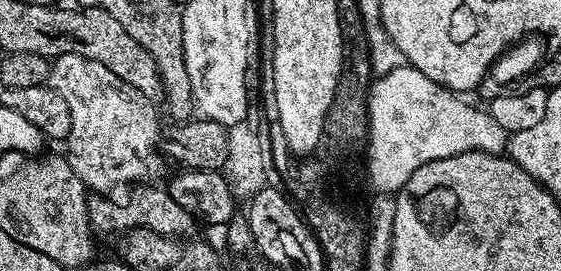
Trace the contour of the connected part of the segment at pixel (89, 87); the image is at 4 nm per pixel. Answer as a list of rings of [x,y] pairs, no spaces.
[[[61,55],[59,58],[52,60],[48,86],[53,87],[55,93],[59,93],[59,97],[63,97],[63,101],[67,101],[67,109],[71,113],[71,121],[73,122],[67,140],[67,146],[69,146],[68,161],[71,169],[79,177],[79,181],[85,184],[90,192],[109,193],[112,187],[121,187],[124,183],[149,183],[152,179],[160,177],[163,155],[158,147],[159,134],[157,135],[157,111],[153,108],[155,106],[154,100],[149,99],[143,93],[139,93],[139,89],[127,85],[127,81],[115,77],[115,73],[111,73],[111,69],[107,69],[107,65],[99,65],[99,61],[91,61],[87,57],[79,57],[78,55]]]

